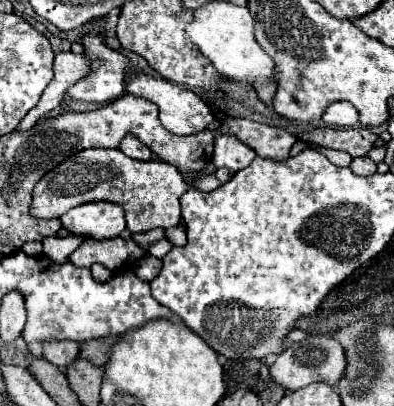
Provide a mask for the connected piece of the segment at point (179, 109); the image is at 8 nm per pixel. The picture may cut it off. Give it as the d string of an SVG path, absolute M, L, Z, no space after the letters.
M129 73L129 81L127 81L127 93L149 99L151 103L155 103L159 107L159 115L161 115L161 123L167 131L177 133L177 135L193 135L203 131L215 117L211 107L191 89L175 85L167 79L155 79L151 75L145 73Z

